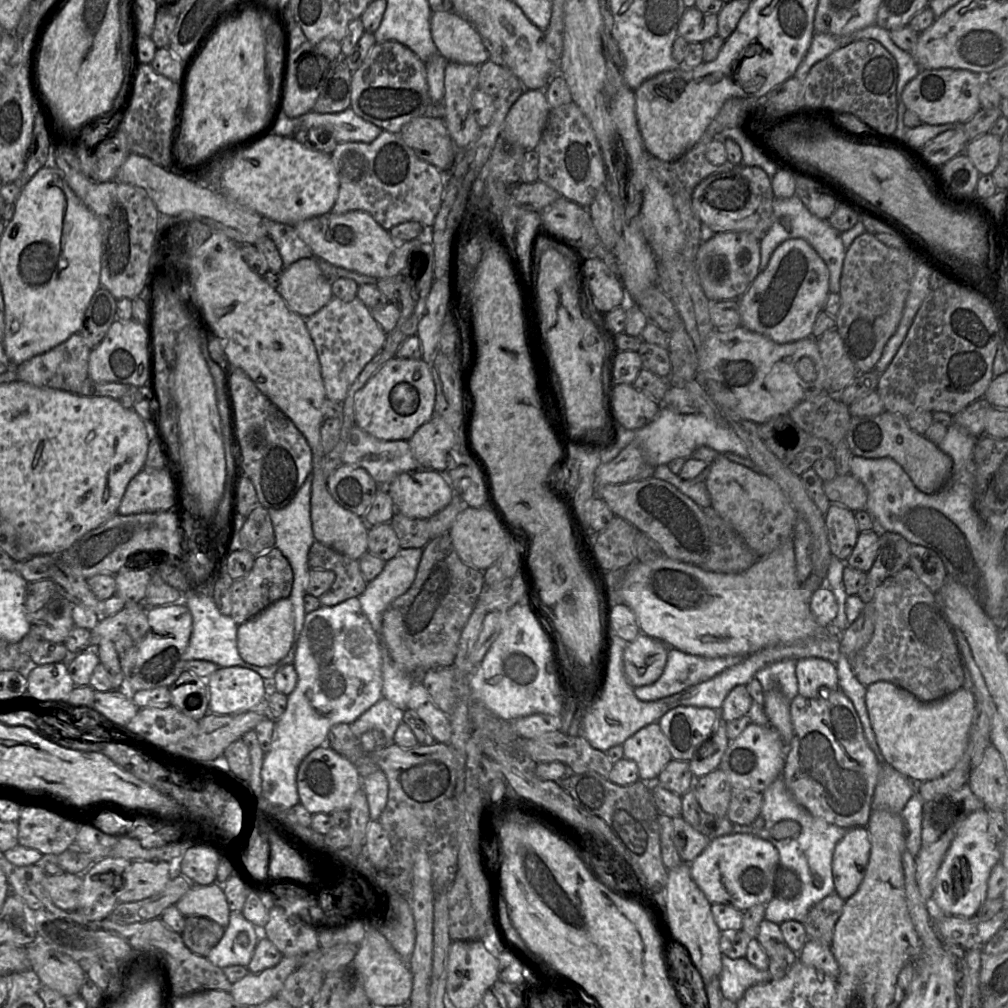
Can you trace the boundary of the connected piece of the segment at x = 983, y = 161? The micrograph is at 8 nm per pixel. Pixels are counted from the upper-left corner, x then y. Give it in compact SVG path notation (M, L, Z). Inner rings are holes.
M985 133L966 146L965 154L980 175L991 174L1000 162L1001 137Z

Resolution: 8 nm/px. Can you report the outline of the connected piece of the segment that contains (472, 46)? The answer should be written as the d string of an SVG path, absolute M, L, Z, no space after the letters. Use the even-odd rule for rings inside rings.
M454 11L432 12L431 34L441 54L448 62L480 66L490 54L476 28Z

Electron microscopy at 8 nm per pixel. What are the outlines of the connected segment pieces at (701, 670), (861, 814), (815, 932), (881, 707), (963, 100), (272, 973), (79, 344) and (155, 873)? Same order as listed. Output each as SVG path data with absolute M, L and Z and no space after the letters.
M669 648L667 663L660 678L653 684L634 688L641 701L654 701L679 693L704 682L744 660L741 656L706 658Z
M840 688L825 690L816 698L798 694L790 712L794 735L787 745L782 778L791 796L829 823L845 829L867 827L881 763L867 742L852 701Z
M834 890L815 904L803 923L808 938L825 946L831 946L834 928L842 914L845 902Z
M887 681L867 686L865 703L884 762L915 783L938 779L955 767L967 747L977 707L973 692L966 687L926 703Z
M952 68L921 69L918 75L906 84L902 92L902 102L906 109L915 113L924 124L965 123L981 108L978 96L987 74Z
M283 956L276 966L260 973L249 972L232 984L229 993L235 1006L256 1007L276 997L287 977L299 967L301 956Z
M75 333L50 350L19 364L16 372L17 380L38 387L49 387L80 394L82 384L89 378L88 363L91 350L81 334Z
M132 862L122 876L114 878L117 903L137 902L159 893L174 873L175 865L169 862Z

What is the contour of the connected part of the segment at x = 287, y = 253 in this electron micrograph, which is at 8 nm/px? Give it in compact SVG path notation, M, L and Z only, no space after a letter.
M265 218L268 235L276 245L283 261L283 269L294 262L313 257L311 249L296 233L294 226L279 223Z

